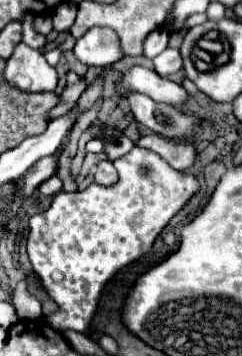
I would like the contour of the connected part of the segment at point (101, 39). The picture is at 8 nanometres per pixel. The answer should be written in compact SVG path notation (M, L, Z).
M105 27L89 29L89 33L85 33L81 39L75 41L73 53L77 61L85 65L95 65L95 67L113 65L123 57L117 35Z

